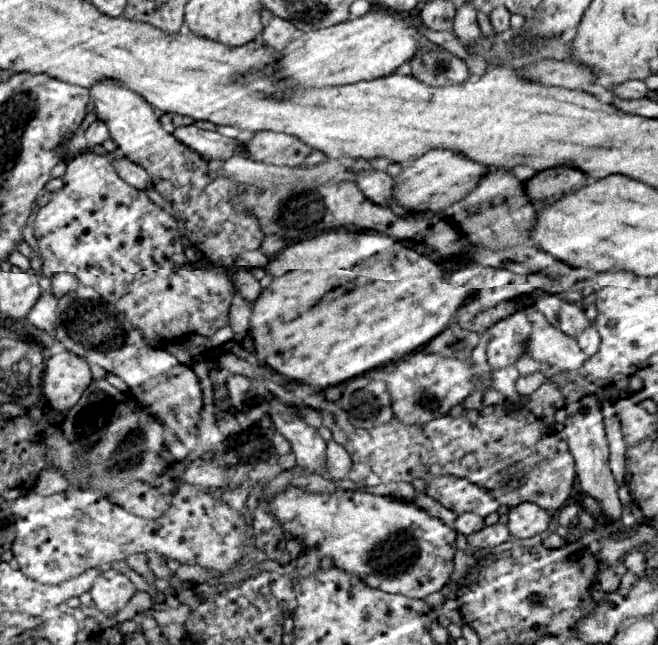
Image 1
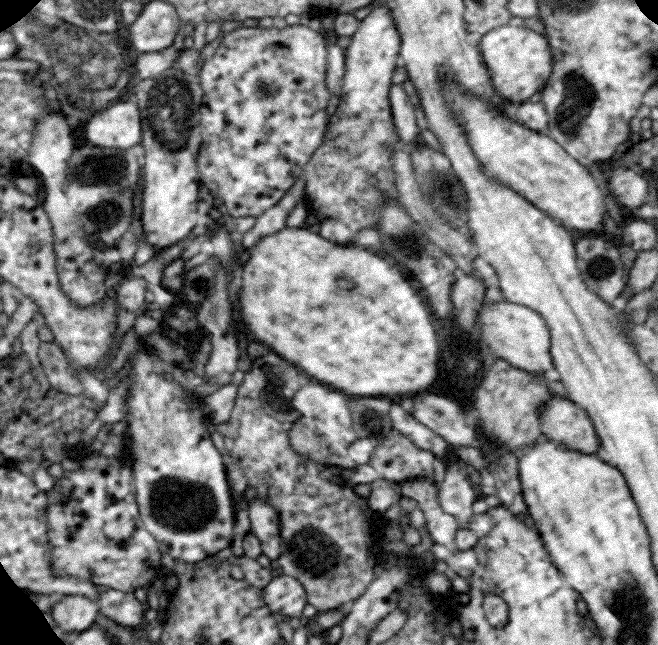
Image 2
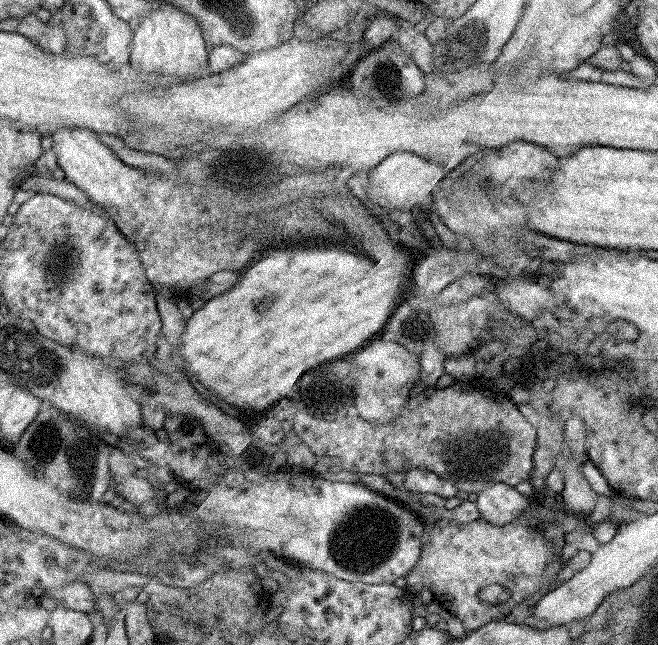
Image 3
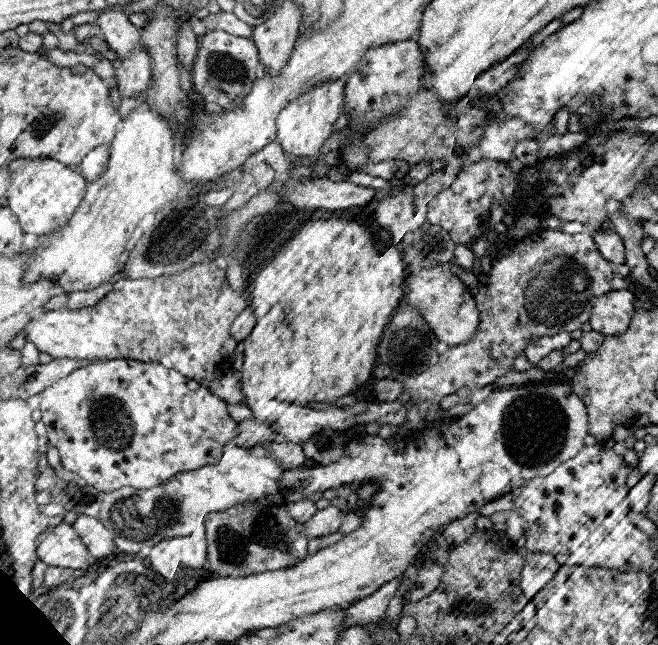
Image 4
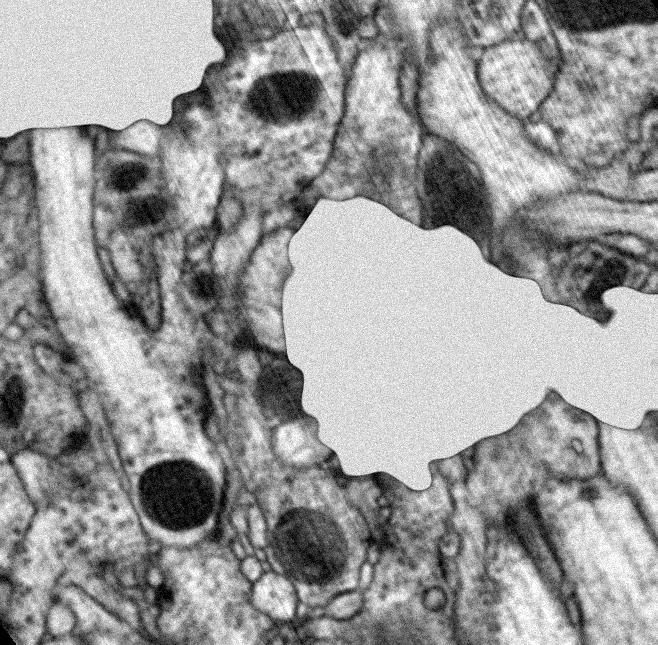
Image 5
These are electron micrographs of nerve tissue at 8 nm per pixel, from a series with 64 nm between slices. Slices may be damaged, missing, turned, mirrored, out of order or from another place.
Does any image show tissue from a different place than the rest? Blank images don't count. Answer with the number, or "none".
none

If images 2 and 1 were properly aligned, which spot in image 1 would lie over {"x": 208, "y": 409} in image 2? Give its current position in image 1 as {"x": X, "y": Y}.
{"x": 333, "y": 474}

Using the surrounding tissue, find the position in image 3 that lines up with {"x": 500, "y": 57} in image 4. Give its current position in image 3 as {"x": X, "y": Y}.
{"x": 593, "y": 241}

